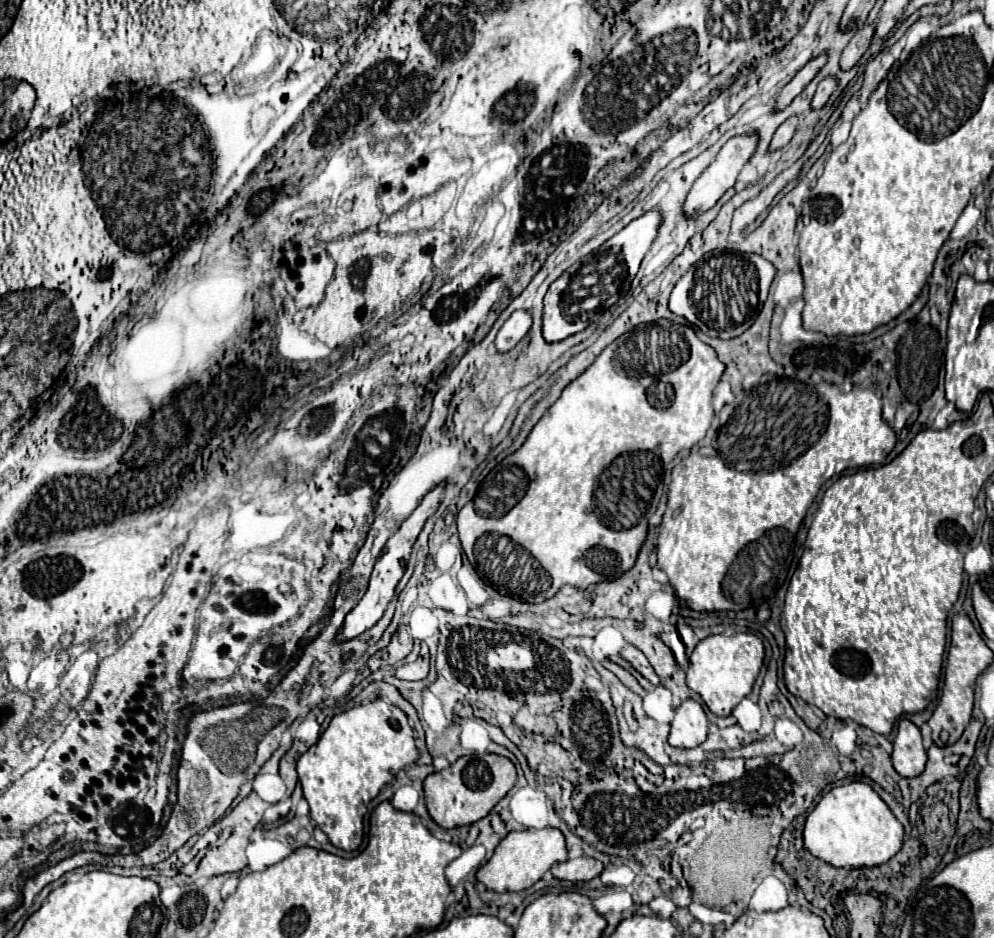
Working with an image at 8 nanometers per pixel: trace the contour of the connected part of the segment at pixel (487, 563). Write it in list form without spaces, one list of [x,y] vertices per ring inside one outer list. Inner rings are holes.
[[[666,319],[660,321],[660,333],[654,333],[648,327],[642,327],[642,329],[634,329],[630,333],[624,333],[614,343],[610,343],[598,355],[598,359],[562,391],[560,399],[534,425],[534,429],[530,431],[524,445],[518,451],[514,451],[512,455],[508,455],[502,463],[498,463],[480,483],[476,497],[460,509],[458,519],[456,519],[460,541],[462,541],[462,547],[464,547],[464,553],[470,561],[470,565],[476,569],[480,579],[486,585],[494,587],[500,595],[508,595],[508,597],[522,601],[522,603],[542,603],[542,601],[554,597],[562,585],[586,589],[588,585],[594,585],[594,583],[614,581],[620,575],[624,575],[628,569],[632,569],[632,565],[636,563],[638,551],[640,551],[640,547],[646,539],[646,533],[648,533],[648,511],[650,511],[650,505],[654,501],[656,489],[662,485],[664,469],[668,463],[672,463],[672,459],[678,455],[678,451],[690,449],[692,445],[696,445],[698,441],[704,439],[706,431],[710,429],[710,423],[714,419],[712,391],[716,389],[722,373],[724,373],[724,363],[716,357],[716,353],[710,345],[702,343],[696,337],[692,327],[678,325],[678,323],[672,323]],[[508,541],[518,543],[520,547],[530,551],[530,555],[536,561],[524,561],[520,557],[520,553],[516,555],[514,545],[510,547],[510,557],[508,557]]]

